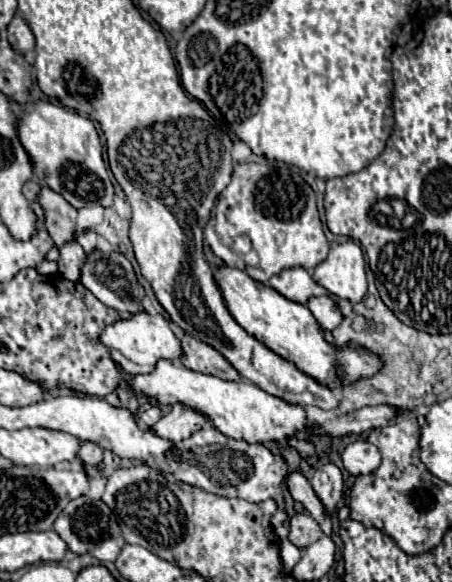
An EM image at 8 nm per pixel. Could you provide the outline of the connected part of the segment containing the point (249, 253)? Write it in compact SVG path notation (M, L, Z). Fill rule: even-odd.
M237 163L233 167L231 183L221 191L219 203L215 205L209 223L205 225L205 241L211 251L223 259L229 267L237 267L245 271L255 281L267 283L273 275L289 267L313 269L317 263L325 261L329 255L329 243L321 227L317 197L313 189L301 179L299 173L285 163Z

